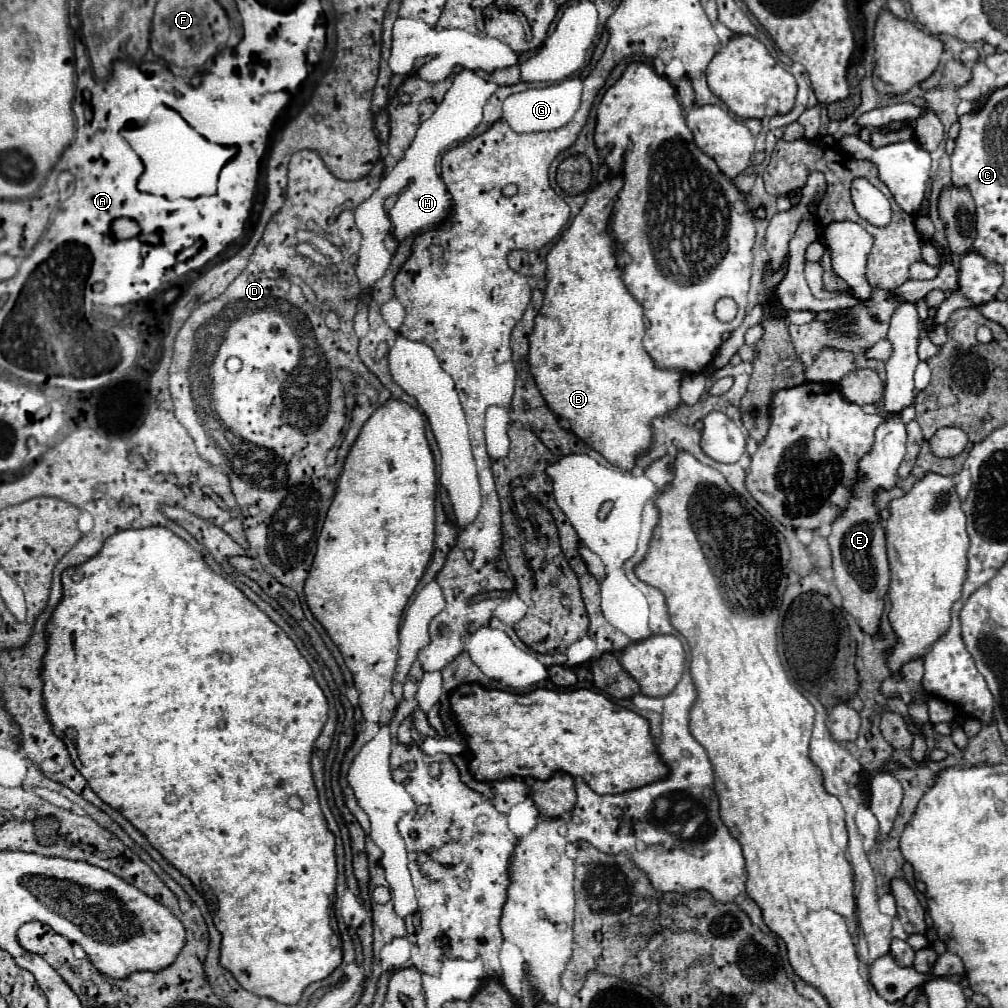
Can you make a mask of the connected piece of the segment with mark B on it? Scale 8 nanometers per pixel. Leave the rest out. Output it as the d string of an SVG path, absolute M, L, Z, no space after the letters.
M613 177L589 191L587 201L573 219L571 227L551 247L547 255L545 299L535 317L533 333L529 335L529 367L547 407L557 417L567 419L571 431L611 461L611 465L631 471L635 467L635 459L651 449L651 421L673 413L681 405L681 373L657 369L653 359L643 349L643 309L623 285L621 271L615 265L615 243L607 235L607 219L621 187L623 179Z

